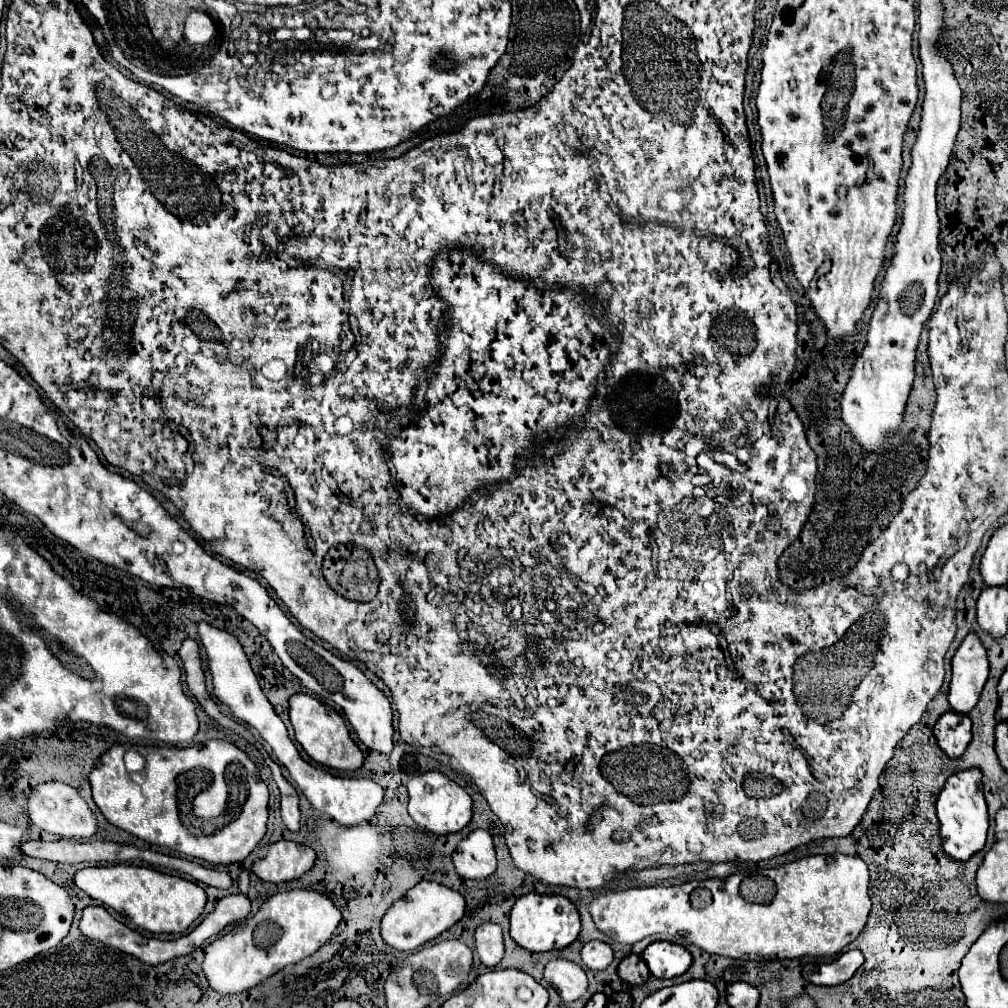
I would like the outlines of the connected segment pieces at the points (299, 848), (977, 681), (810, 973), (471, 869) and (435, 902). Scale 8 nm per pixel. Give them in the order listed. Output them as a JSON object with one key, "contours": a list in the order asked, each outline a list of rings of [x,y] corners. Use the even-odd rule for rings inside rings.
{"contours":[[[[278,841],[272,843],[268,853],[254,863],[254,873],[268,883],[282,883],[300,879],[306,871],[314,867],[316,853],[306,845],[298,845],[294,841]]],[[[970,633],[952,657],[952,681],[948,703],[954,713],[968,715],[980,699],[980,691],[988,679],[986,649],[980,639]]],[[[846,951],[830,963],[808,963],[802,967],[802,977],[814,985],[840,985],[848,981],[864,963],[862,951]]],[[[474,829],[452,853],[454,867],[464,879],[486,879],[496,871],[492,835],[486,829]]],[[[420,881],[408,889],[408,893],[398,899],[382,917],[382,939],[398,951],[414,951],[458,923],[464,917],[464,911],[466,901],[458,891],[436,881]]]]}

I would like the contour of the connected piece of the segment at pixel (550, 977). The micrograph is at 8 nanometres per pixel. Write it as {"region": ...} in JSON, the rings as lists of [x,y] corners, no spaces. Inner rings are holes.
{"region":[[[554,959],[544,969],[544,979],[560,993],[564,1001],[576,1001],[586,993],[588,979],[580,965],[568,959]]]}

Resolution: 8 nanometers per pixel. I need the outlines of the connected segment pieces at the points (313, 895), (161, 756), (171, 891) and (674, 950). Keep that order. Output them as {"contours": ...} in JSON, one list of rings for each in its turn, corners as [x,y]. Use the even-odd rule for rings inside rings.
{"contours":[[[[292,889],[292,891],[276,893],[260,907],[260,911],[252,919],[246,919],[244,925],[224,933],[222,937],[214,939],[212,943],[208,943],[204,947],[204,965],[202,965],[204,975],[210,983],[210,987],[220,991],[220,993],[246,991],[246,989],[258,985],[260,981],[264,981],[266,977],[278,973],[282,967],[294,965],[294,963],[310,957],[312,953],[316,953],[324,943],[328,943],[332,939],[332,933],[338,927],[340,919],[342,919],[342,915],[334,907],[334,903],[318,891]]],[[[208,741],[202,747],[138,747],[140,755],[146,759],[146,767],[138,773],[130,773],[124,765],[124,745],[114,745],[98,765],[90,773],[90,785],[94,803],[102,811],[102,815],[116,827],[136,835],[138,839],[160,845],[170,851],[176,851],[186,857],[202,859],[212,865],[230,865],[244,861],[252,849],[260,843],[260,839],[266,833],[266,821],[268,821],[268,787],[258,777],[256,765],[248,759],[244,751],[234,747],[228,741]],[[186,771],[188,777],[214,777],[214,783],[196,795],[194,799],[194,815],[202,819],[220,819],[226,813],[228,803],[228,787],[224,781],[224,773],[242,773],[246,775],[248,783],[248,799],[242,807],[242,813],[238,819],[228,823],[224,829],[220,829],[216,835],[188,835],[184,829],[180,817],[178,817],[178,801],[176,801],[176,789],[178,789],[178,775]]],[[[84,867],[76,871],[74,883],[92,899],[104,903],[106,907],[118,913],[126,913],[136,927],[146,929],[150,933],[182,933],[202,915],[206,905],[206,893],[198,883],[176,875],[166,875],[150,867]]],[[[668,941],[650,943],[644,949],[642,957],[650,973],[660,979],[672,979],[676,975],[682,975],[692,963],[692,957],[684,947],[676,943],[668,943]]]]}

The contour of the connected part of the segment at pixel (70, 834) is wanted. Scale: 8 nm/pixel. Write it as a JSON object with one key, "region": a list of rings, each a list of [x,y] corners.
{"region":[[[50,781],[38,785],[30,797],[28,797],[28,815],[30,821],[54,835],[66,837],[66,839],[88,839],[96,833],[96,819],[90,811],[90,807],[84,803],[84,799],[78,795],[78,791],[66,783]]]}

